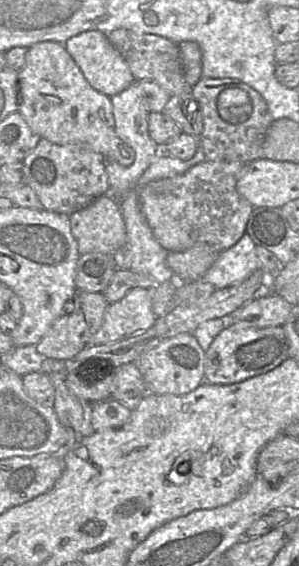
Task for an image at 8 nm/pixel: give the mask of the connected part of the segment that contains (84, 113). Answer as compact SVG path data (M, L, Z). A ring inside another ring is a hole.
M45 41L29 47L25 57L25 65L18 74L18 89L18 112L31 130L42 139L58 145L85 145L102 154L106 160L115 160L123 166L133 164L135 160L134 150L124 143L115 132L111 98L89 84L63 44Z

